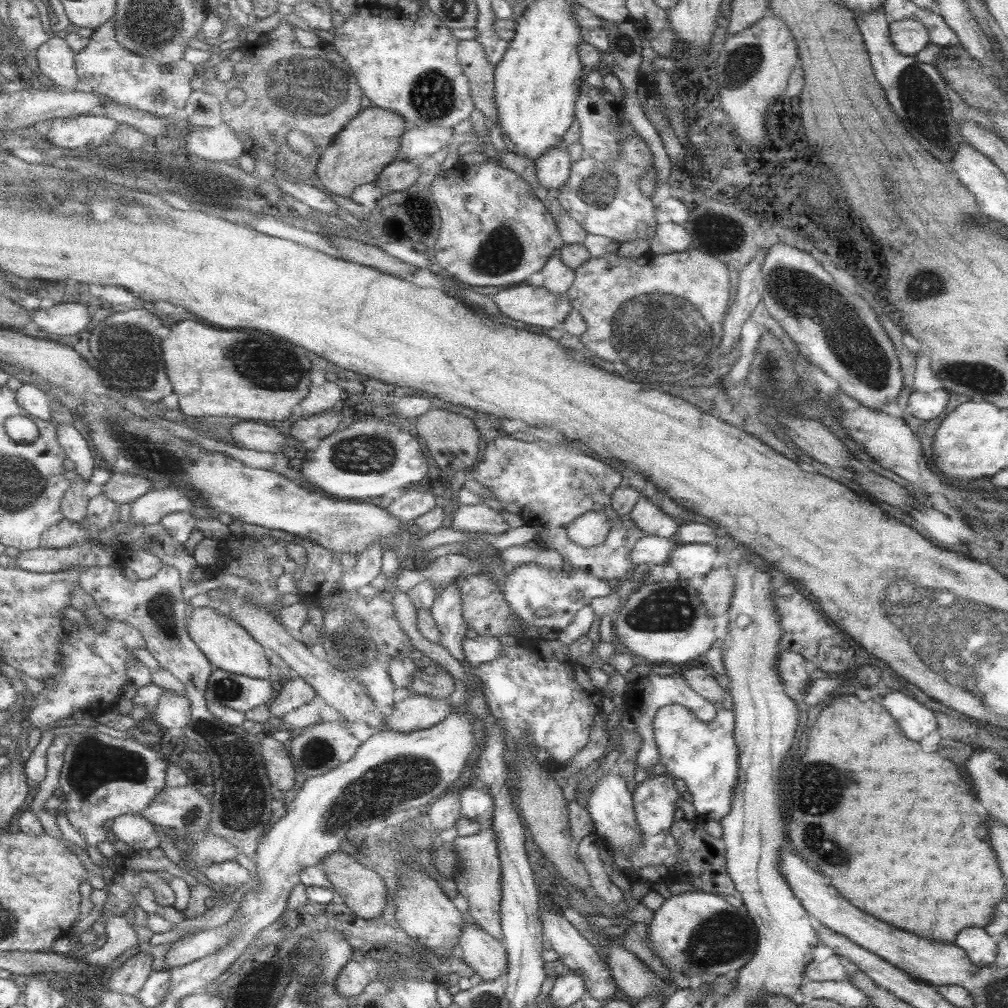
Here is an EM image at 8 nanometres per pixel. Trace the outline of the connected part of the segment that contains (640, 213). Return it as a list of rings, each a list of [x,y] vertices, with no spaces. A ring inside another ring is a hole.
[[[639,134],[629,136],[621,144],[621,156],[613,164],[605,164],[593,158],[581,158],[573,164],[569,182],[555,196],[561,200],[563,208],[579,220],[589,234],[609,236],[615,242],[631,242],[635,238],[653,240],[657,234],[657,218],[663,218],[653,200],[641,190],[643,176],[653,170],[655,152],[649,142]]]

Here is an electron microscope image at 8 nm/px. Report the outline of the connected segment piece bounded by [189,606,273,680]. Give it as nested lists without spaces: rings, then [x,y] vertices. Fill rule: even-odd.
[[[215,606],[195,608],[189,620],[189,634],[199,644],[199,648],[211,658],[215,668],[257,680],[273,680],[273,666],[269,664],[269,652],[245,626],[241,626],[237,620],[225,614],[219,614],[219,608]]]

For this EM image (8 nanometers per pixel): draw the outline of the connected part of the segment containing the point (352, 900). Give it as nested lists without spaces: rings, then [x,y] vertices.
[[[341,850],[335,854],[329,854],[323,864],[325,864],[325,872],[329,876],[331,888],[335,890],[337,896],[341,896],[345,900],[345,906],[349,910],[353,910],[353,914],[357,918],[373,922],[375,918],[381,918],[385,914],[385,908],[391,904],[389,892],[387,892],[387,884],[383,882],[383,878],[375,870],[369,870],[353,854],[345,854]]]

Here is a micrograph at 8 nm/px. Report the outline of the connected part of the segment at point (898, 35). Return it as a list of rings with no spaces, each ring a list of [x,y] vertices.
[[[895,20],[889,24],[889,40],[899,56],[915,58],[927,44],[927,28],[917,20]]]

